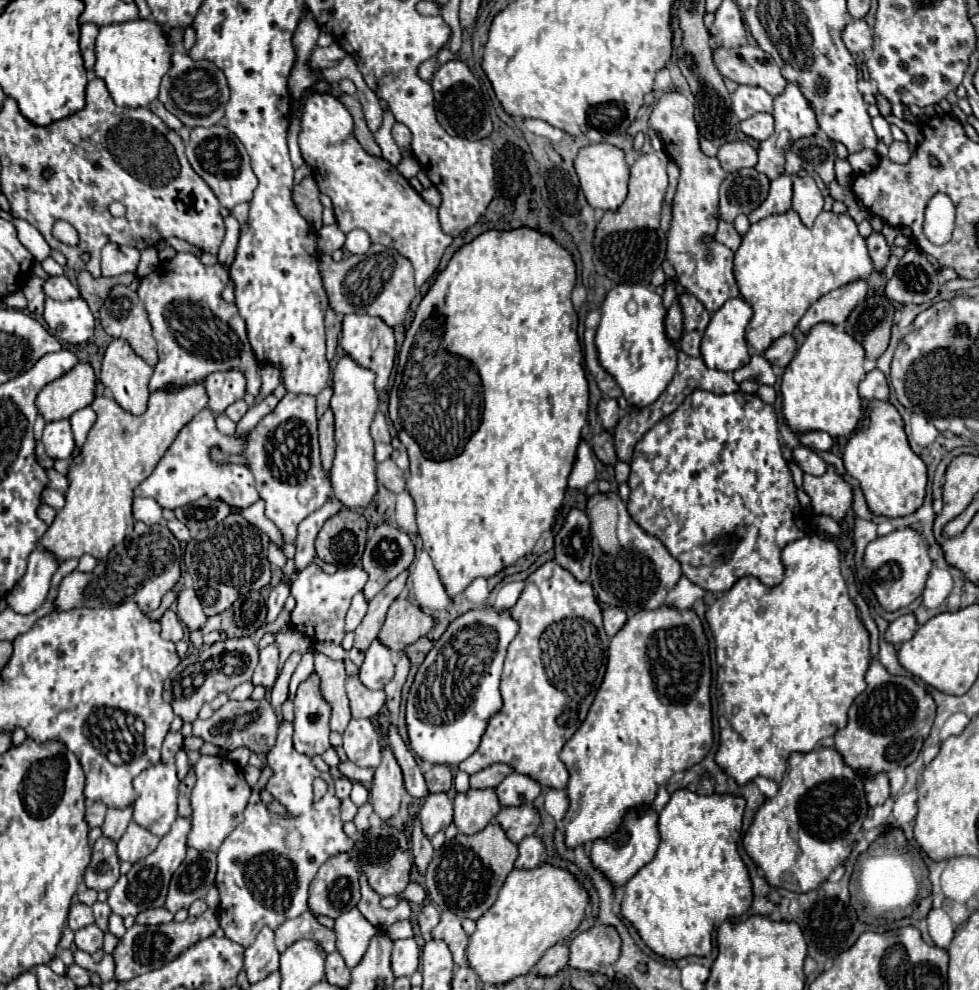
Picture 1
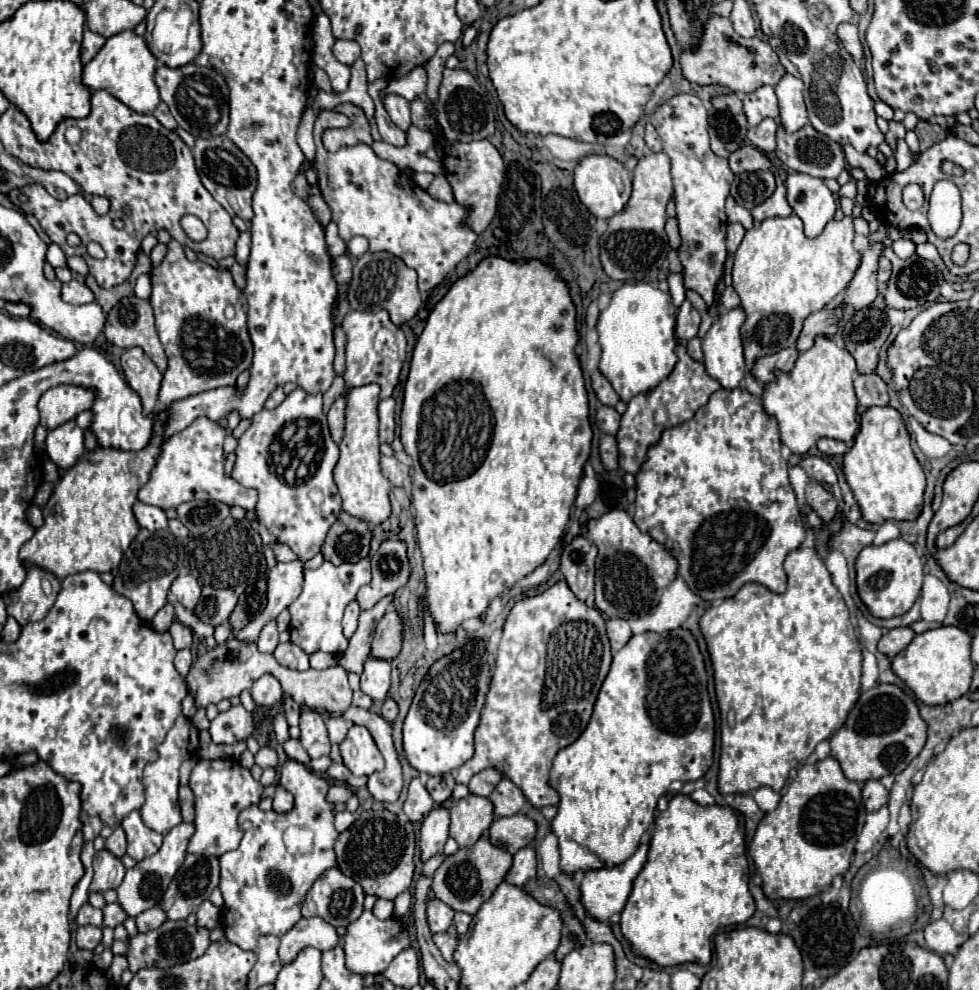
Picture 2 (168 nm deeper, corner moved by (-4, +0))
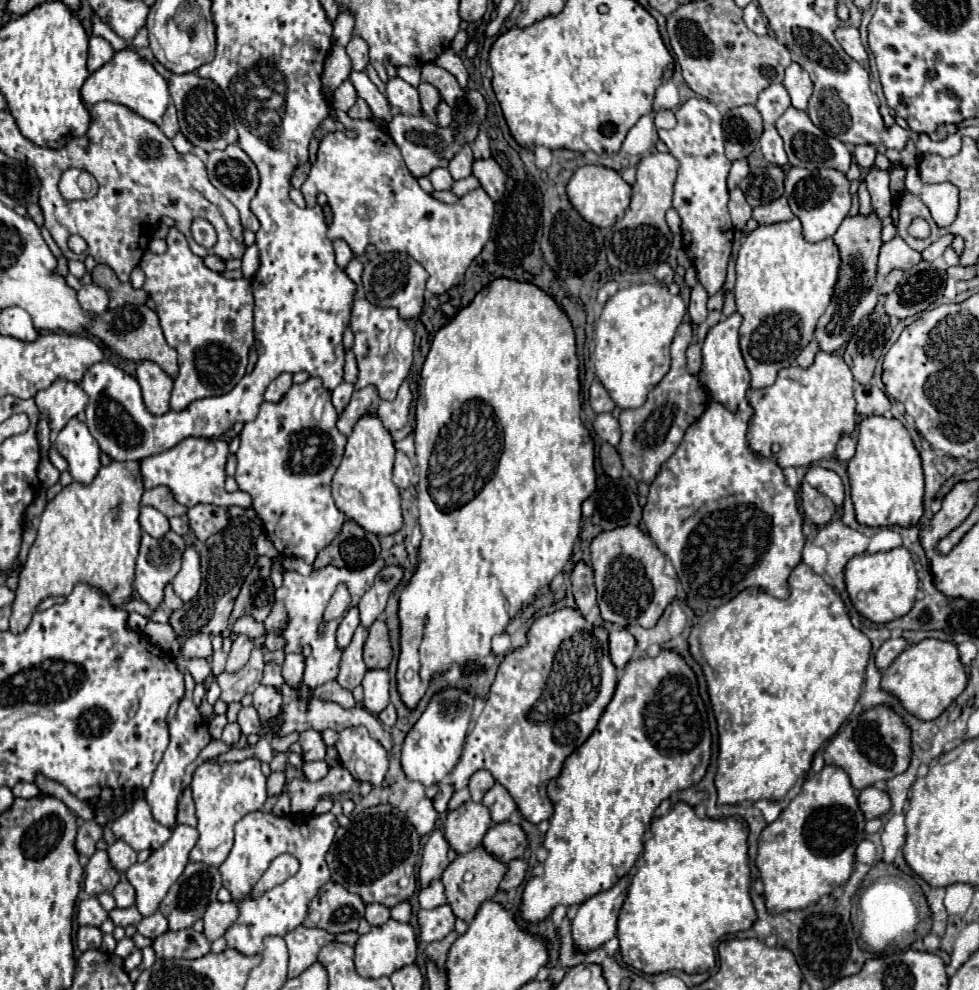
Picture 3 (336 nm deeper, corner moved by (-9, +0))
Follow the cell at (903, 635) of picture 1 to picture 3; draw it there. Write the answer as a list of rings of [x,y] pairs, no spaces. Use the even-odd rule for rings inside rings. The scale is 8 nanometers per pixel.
[[[890,638],[890,640],[886,640],[886,642],[880,646],[880,650],[876,652],[876,656],[874,656],[876,668],[878,668],[878,670],[886,670],[886,668],[894,662],[894,658],[896,658],[906,646],[908,646],[908,642],[906,642],[904,638]]]

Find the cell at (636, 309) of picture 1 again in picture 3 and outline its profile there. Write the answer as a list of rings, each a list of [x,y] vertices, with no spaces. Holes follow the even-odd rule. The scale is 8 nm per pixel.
[[[634,284],[608,298],[596,324],[592,362],[596,376],[620,410],[640,408],[646,402],[648,390],[664,378],[668,372],[668,350],[684,316],[684,300],[672,296],[664,284]]]

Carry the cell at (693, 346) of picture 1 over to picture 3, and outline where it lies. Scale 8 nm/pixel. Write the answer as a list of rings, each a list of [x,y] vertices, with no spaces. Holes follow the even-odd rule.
[[[694,342],[686,350],[686,366],[688,366],[690,374],[698,374],[700,364],[702,364],[702,352],[700,352],[700,346]]]

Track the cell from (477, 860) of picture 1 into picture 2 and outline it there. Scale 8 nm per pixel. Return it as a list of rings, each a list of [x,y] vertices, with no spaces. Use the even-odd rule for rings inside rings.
[[[483,834],[473,846],[459,848],[455,854],[445,856],[443,864],[433,874],[431,890],[439,900],[443,900],[455,912],[465,912],[469,916],[475,916],[481,904],[487,902],[497,890],[497,886],[505,880],[511,864],[513,864],[513,854],[509,854],[503,846],[493,844],[489,836]]]

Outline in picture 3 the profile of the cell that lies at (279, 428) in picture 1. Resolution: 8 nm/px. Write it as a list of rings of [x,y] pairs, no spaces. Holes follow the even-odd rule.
[[[308,378],[302,384],[292,384],[292,388],[284,394],[280,402],[262,402],[256,420],[244,424],[244,430],[240,432],[240,448],[236,452],[238,468],[234,480],[240,490],[252,496],[252,508],[262,520],[268,538],[282,556],[298,556],[306,564],[314,562],[316,554],[332,542],[332,538],[340,532],[340,526],[344,524],[344,514],[336,508],[332,500],[330,482],[342,460],[346,436],[342,436],[336,428],[338,412],[334,410],[332,402],[324,404],[320,422],[316,422],[316,418],[312,416],[314,404],[324,390],[326,388],[322,386],[320,378]]]

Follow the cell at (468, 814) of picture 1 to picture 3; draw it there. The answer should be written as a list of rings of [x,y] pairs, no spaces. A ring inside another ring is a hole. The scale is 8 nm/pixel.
[[[468,800],[460,808],[448,812],[442,830],[450,848],[458,854],[466,854],[482,844],[482,838],[488,832],[490,824],[492,818],[488,814],[488,808],[484,804]]]

